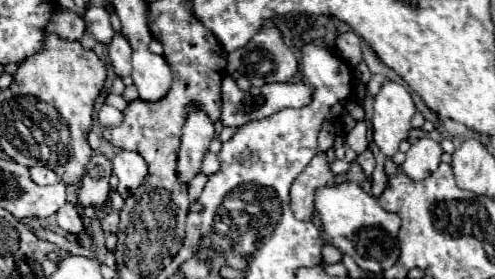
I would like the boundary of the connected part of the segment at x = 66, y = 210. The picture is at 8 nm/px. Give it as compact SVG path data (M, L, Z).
M66 203L62 209L58 209L56 213L56 221L58 225L68 231L68 233L74 233L78 237L82 237L86 231L84 231L84 223L80 219L80 215L76 213L76 207L72 203Z

